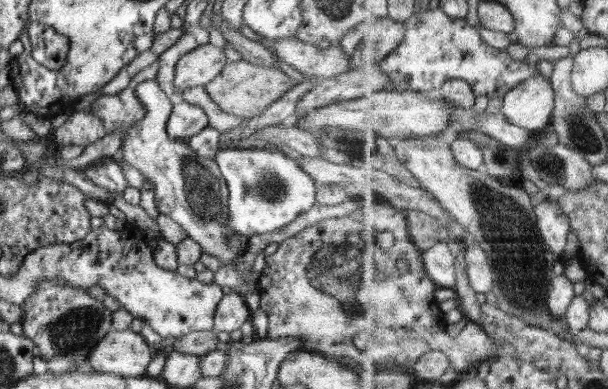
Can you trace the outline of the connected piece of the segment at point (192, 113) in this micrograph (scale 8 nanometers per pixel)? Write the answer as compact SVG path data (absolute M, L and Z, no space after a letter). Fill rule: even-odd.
M177 99L167 121L167 134L174 139L189 139L208 125L206 112L198 104Z

